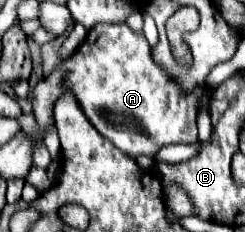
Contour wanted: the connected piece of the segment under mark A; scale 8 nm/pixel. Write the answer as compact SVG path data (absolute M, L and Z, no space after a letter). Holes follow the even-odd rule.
M97 25L97 27L93 27L93 29L89 29L89 33L87 33L87 37L85 37L85 41L79 45L79 49L69 57L69 61L65 61L65 73L51 73L49 77L45 77L43 81L41 81L39 85L37 85L37 89L35 89L35 115L37 115L37 121L39 121L39 125L41 125L41 131L45 131L45 127L51 123L51 115L53 115L53 105L55 105L55 101L57 101L57 97L65 91L65 89L71 89L73 93L75 93L75 97L77 97L77 101L79 101L79 105L85 109L85 115L89 115L89 121L97 127L97 131L103 135L103 137L107 137L109 141L113 141L113 145L117 147L117 149L121 149L125 155L129 155L131 159L137 159L139 155L147 155L147 157L153 157L163 145L171 145L171 143L183 143L183 145L193 145L193 143L197 143L197 125L195 125L195 115L197 115L197 107L199 107L199 101L201 101L201 97L205 95L205 87L201 85L201 87L195 87L193 91L185 91L179 83L177 83L177 79L175 77L171 77L159 63L155 63L153 61L153 57L151 57L151 47L149 47L149 43L147 43L147 39L143 37L143 35L139 35L139 33L135 33L135 31L131 31L127 25ZM61 79L67 79L65 81L65 85L63 87L59 87L59 83L61 83Z

